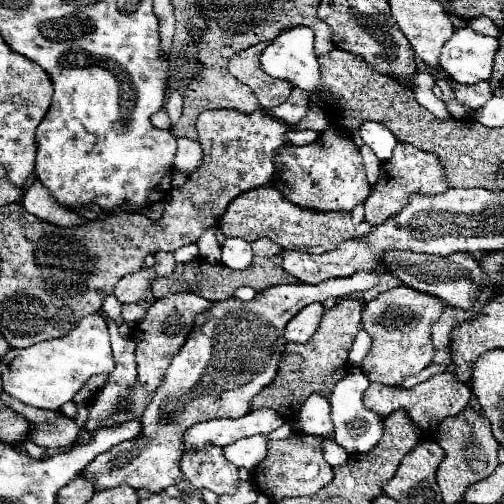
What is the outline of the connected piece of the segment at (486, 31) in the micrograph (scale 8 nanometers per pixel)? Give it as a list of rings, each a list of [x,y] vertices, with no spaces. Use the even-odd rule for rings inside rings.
[[[476,17],[476,19],[472,19],[472,21],[470,21],[470,27],[472,27],[476,33],[480,33],[480,35],[498,37],[498,33],[500,33],[498,25],[496,25],[492,19],[488,19],[488,17]]]

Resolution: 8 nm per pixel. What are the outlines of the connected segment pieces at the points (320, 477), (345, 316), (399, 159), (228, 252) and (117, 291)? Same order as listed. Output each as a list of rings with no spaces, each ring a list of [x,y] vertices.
[[[296,431],[292,437],[282,441],[270,441],[266,459],[252,471],[258,491],[266,493],[272,501],[280,501],[284,497],[308,497],[328,485],[332,481],[332,467],[324,461],[320,443],[322,437],[304,435],[302,431]]]
[[[344,299],[332,309],[328,309],[322,317],[320,327],[316,333],[310,337],[308,343],[288,343],[280,363],[278,363],[278,373],[274,381],[264,387],[254,399],[250,409],[260,409],[260,407],[270,407],[288,421],[296,421],[300,415],[302,403],[312,395],[320,393],[322,397],[330,397],[336,381],[340,377],[348,375],[348,349],[352,337],[356,337],[360,329],[360,313],[362,313],[362,303],[358,299]]]
[[[396,143],[396,149],[388,161],[382,163],[380,177],[374,185],[372,195],[366,199],[366,223],[370,227],[382,225],[392,213],[400,213],[404,205],[410,201],[412,195],[440,195],[448,189],[446,177],[444,177],[444,165],[440,165],[436,153],[424,153],[422,149],[416,149],[408,143]]]
[[[226,239],[222,245],[222,263],[230,269],[246,269],[252,263],[252,247],[242,239]]]
[[[142,269],[140,273],[126,275],[122,281],[118,281],[118,285],[114,287],[114,295],[122,303],[140,303],[146,289],[150,289],[150,277],[146,275],[146,269]]]

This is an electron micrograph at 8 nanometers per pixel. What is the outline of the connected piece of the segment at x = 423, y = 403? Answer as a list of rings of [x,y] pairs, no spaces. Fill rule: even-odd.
[[[444,371],[412,389],[392,387],[392,385],[384,385],[384,383],[370,383],[370,387],[364,391],[364,405],[366,405],[366,409],[372,409],[378,417],[388,417],[394,411],[406,411],[410,421],[414,425],[418,425],[422,439],[428,439],[428,437],[436,435],[436,431],[444,419],[454,417],[472,405],[472,391],[466,383],[458,381],[454,371]]]

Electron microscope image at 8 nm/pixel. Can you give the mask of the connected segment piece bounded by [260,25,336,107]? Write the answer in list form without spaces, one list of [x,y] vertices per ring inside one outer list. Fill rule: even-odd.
[[[292,27],[284,33],[280,33],[260,55],[260,65],[262,69],[274,77],[274,79],[284,79],[290,85],[302,89],[308,93],[310,101],[320,105],[320,107],[330,107],[336,103],[336,97],[332,97],[332,93],[328,93],[322,87],[322,79],[320,79],[320,63],[318,57],[314,53],[314,31],[310,27]]]

